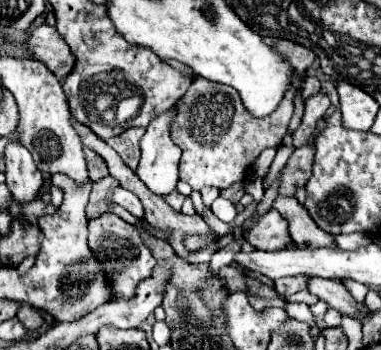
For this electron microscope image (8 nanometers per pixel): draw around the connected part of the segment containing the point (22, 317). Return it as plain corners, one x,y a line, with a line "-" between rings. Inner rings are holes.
26,302
21,303
17,318
26,329
39,329
44,323
41,313

